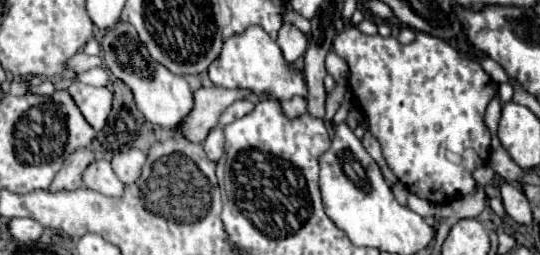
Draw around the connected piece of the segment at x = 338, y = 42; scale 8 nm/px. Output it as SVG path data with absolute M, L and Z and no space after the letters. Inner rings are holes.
M347 26L333 40L333 50L349 64L349 88L357 106L369 120L369 130L381 142L383 156L393 174L407 186L409 192L441 204L457 194L469 194L475 188L471 172L487 164L491 148L491 132L485 126L487 104L495 96L495 82L487 76L479 62L465 56L441 38L417 32L411 44L401 44L393 36L367 36L355 26Z

